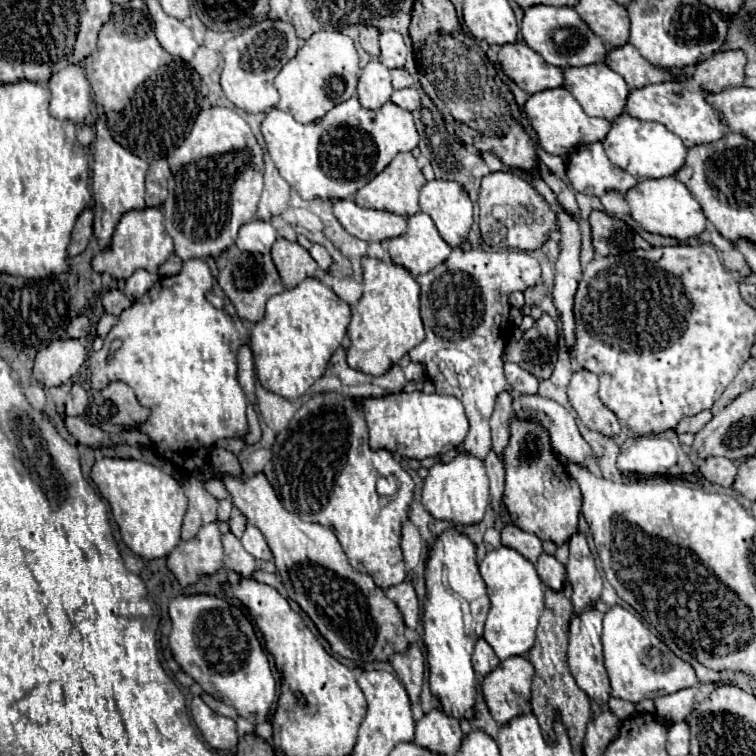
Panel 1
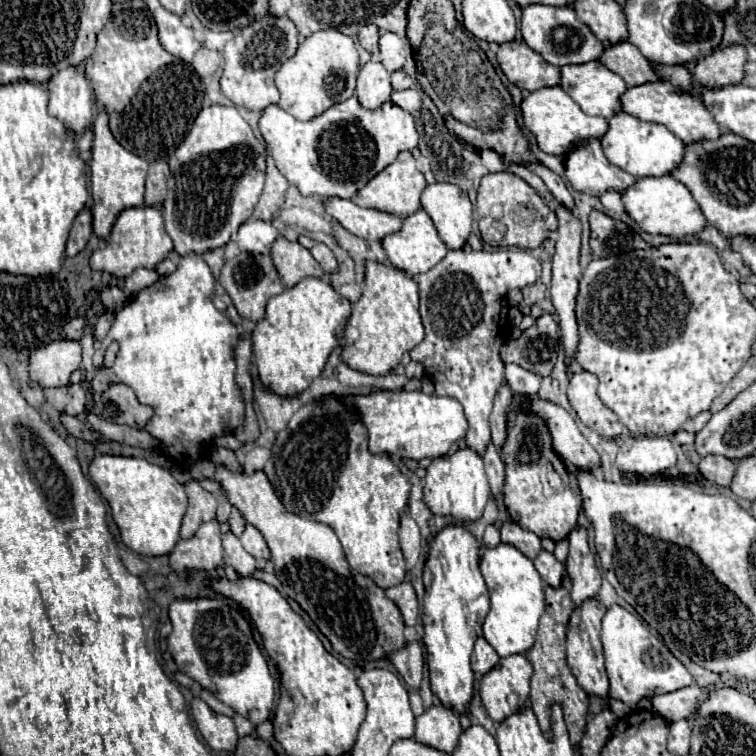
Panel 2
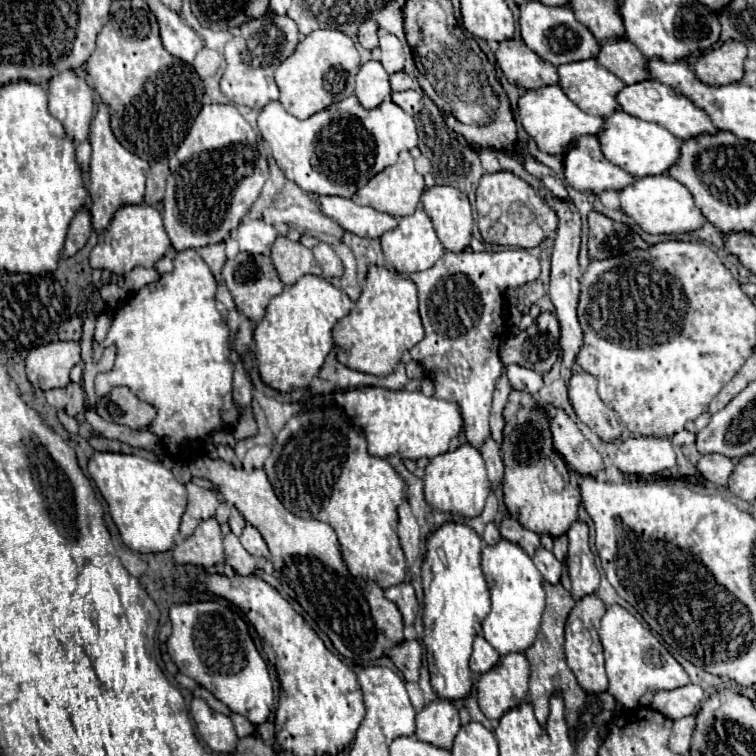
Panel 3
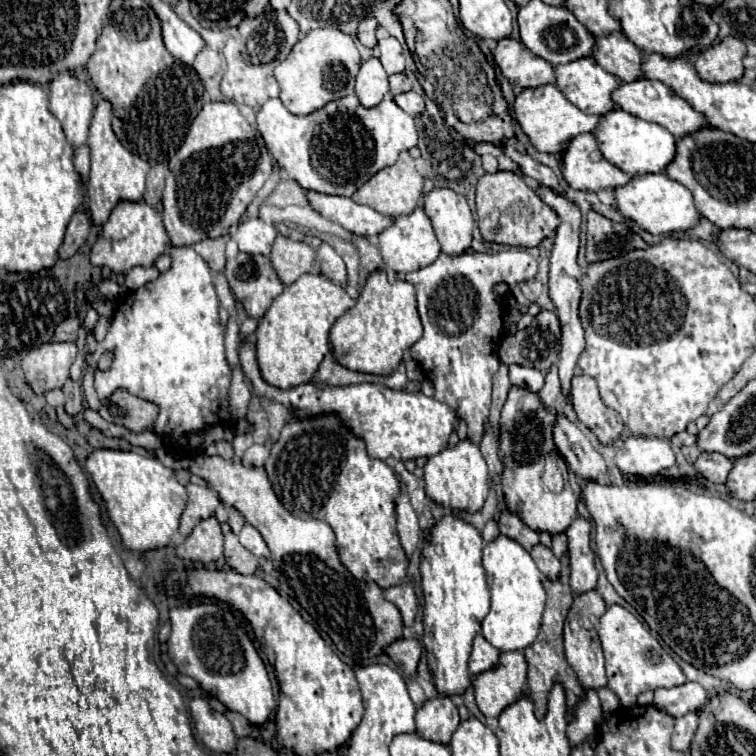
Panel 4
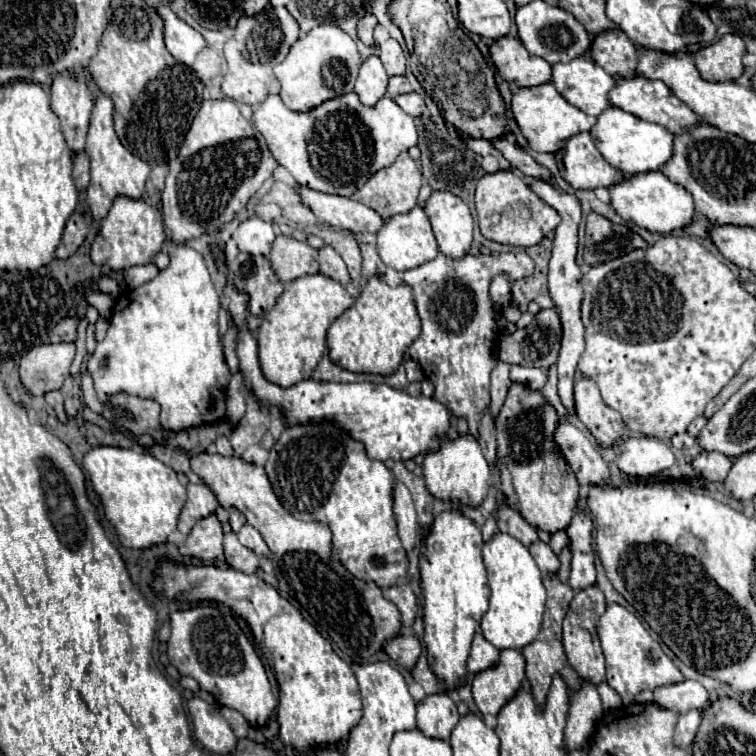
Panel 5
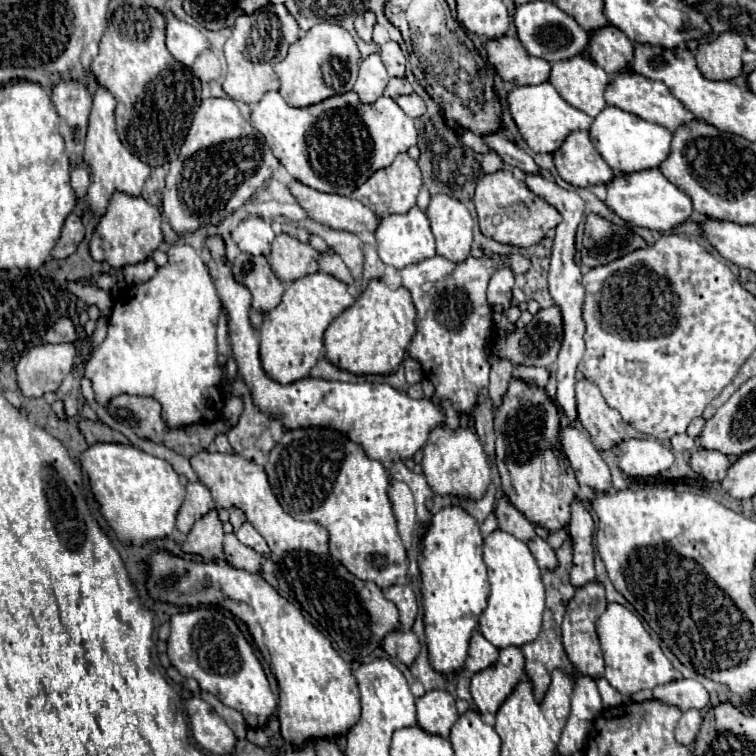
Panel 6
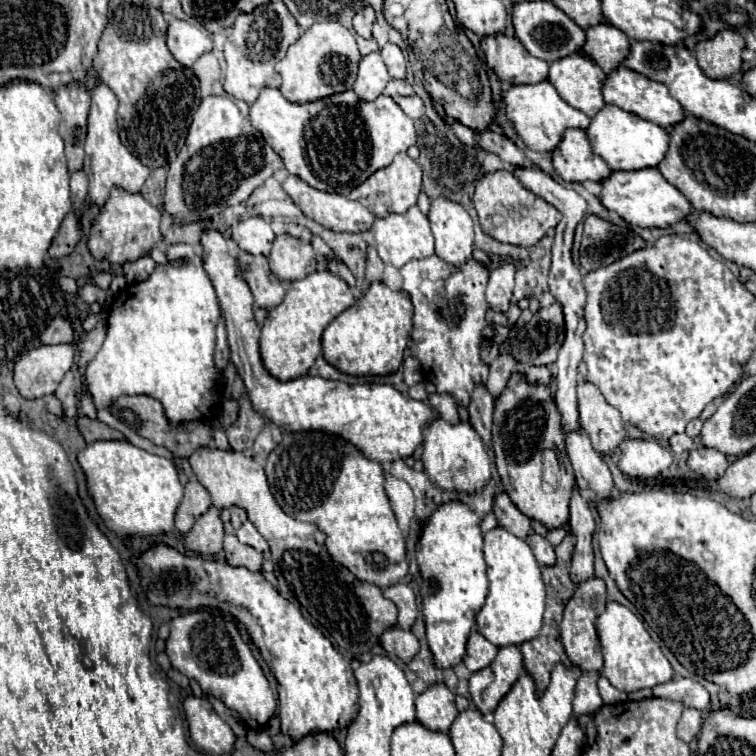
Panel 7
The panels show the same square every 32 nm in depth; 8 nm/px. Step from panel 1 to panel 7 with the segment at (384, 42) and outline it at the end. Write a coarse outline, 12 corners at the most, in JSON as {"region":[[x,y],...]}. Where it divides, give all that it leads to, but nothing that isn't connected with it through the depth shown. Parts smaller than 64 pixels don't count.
{"region":[[388,42],[380,48],[388,74],[402,78],[406,72],[402,50]]}

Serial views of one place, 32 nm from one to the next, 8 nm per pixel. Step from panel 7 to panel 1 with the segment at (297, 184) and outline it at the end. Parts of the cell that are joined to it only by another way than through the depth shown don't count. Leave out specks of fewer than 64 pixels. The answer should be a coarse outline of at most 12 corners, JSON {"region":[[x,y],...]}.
{"region":[[338,200],[334,214],[360,240],[390,240],[408,218]]}

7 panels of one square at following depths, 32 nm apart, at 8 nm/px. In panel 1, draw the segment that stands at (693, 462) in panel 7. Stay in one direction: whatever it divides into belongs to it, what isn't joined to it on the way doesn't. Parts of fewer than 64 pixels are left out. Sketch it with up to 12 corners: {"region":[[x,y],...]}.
{"region":[[706,458],[702,476],[718,486],[732,486],[738,468],[728,458]]}

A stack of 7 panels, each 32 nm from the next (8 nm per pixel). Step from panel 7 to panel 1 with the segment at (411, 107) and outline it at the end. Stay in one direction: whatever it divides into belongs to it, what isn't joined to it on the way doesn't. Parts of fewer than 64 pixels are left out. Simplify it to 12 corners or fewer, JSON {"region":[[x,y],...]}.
{"region":[[402,88],[392,94],[392,102],[404,110],[416,110],[420,96],[416,88]]}

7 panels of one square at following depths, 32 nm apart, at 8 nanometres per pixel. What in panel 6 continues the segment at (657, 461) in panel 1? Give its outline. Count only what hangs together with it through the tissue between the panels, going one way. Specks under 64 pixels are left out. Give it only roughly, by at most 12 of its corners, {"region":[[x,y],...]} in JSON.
{"region":[[628,438],[616,446],[626,476],[657,476],[674,454],[656,438]]}

